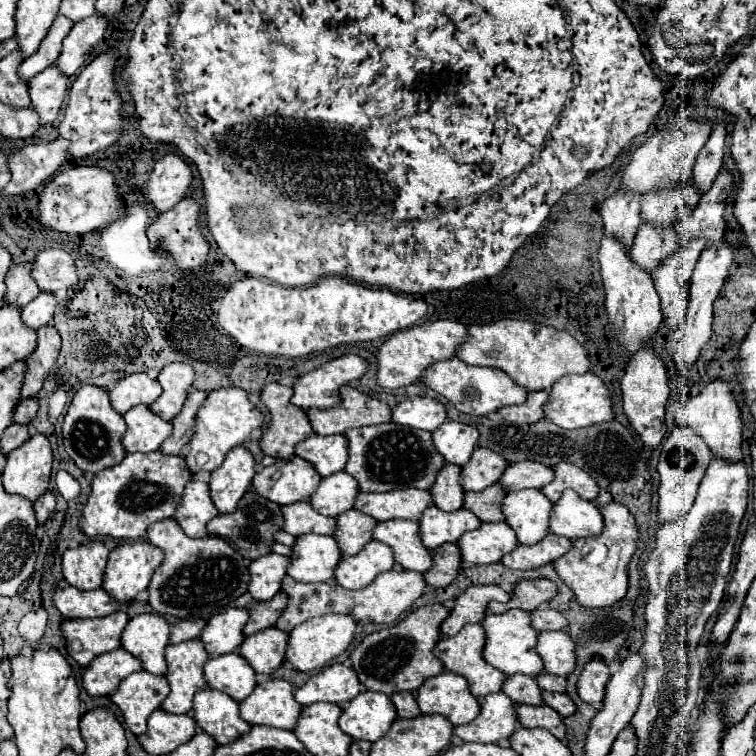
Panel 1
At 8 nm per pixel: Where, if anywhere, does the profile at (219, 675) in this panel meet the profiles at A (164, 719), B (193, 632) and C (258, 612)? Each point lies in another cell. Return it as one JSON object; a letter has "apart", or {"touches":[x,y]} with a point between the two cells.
{"A":"apart","B":"apart","C":"apart"}

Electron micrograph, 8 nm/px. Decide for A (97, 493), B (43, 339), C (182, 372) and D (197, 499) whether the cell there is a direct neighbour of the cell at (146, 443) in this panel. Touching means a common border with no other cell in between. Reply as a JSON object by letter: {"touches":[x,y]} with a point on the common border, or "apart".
{"A":{"touches":[142,452]},"B":"apart","C":{"touches":[157,415]},"D":"apart"}

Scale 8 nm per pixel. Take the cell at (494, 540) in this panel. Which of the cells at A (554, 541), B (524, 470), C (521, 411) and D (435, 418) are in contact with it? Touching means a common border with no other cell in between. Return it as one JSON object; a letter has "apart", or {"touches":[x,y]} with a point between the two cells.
{"A":{"touches":[508,552]},"B":"apart","C":"apart","D":"apart"}

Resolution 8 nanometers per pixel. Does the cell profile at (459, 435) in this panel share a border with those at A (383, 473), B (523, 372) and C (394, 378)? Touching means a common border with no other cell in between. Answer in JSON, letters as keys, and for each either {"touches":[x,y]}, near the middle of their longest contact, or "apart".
{"A":{"touches":[436,450]},"B":"apart","C":"apart"}

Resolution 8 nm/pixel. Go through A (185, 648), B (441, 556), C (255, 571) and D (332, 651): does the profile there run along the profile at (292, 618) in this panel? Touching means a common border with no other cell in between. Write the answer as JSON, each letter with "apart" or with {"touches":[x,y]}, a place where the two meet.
{"A":"apart","B":{"touches":[425,580]},"C":{"touches":[280,582]},"D":{"touches":[325,614]}}

